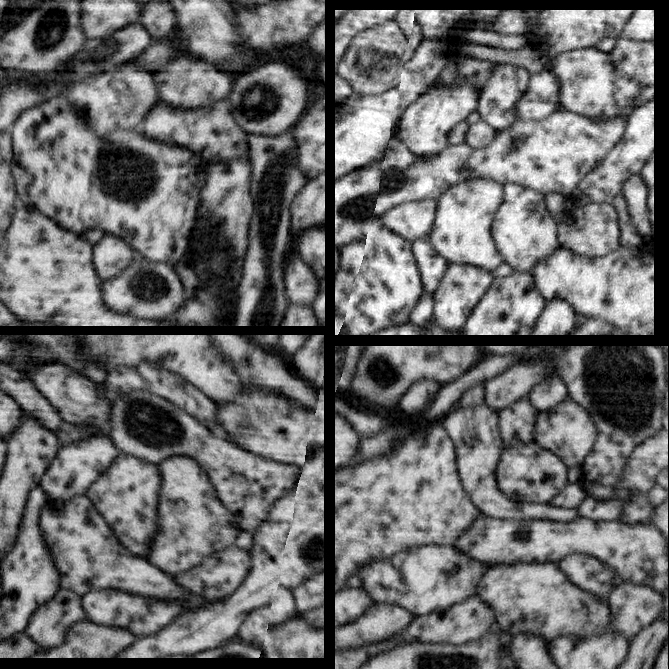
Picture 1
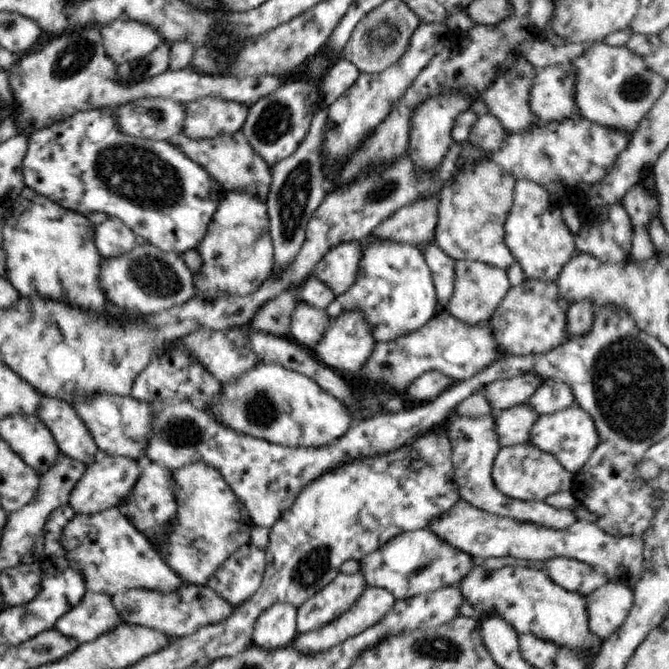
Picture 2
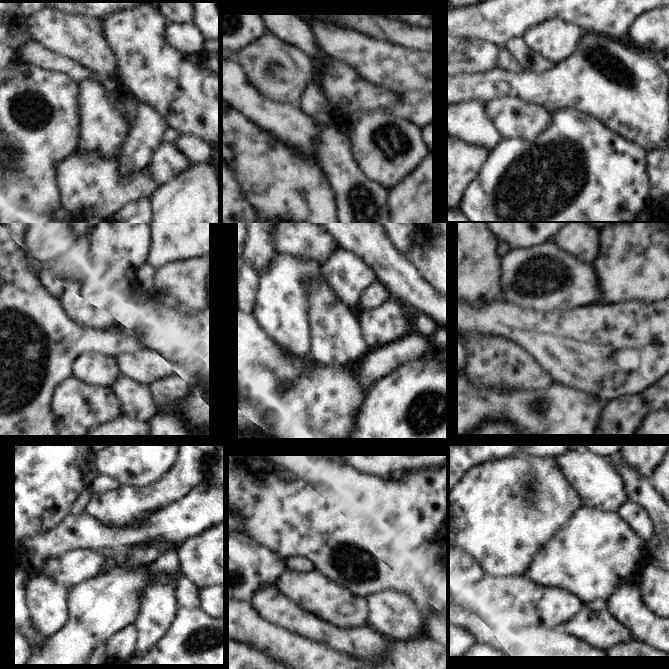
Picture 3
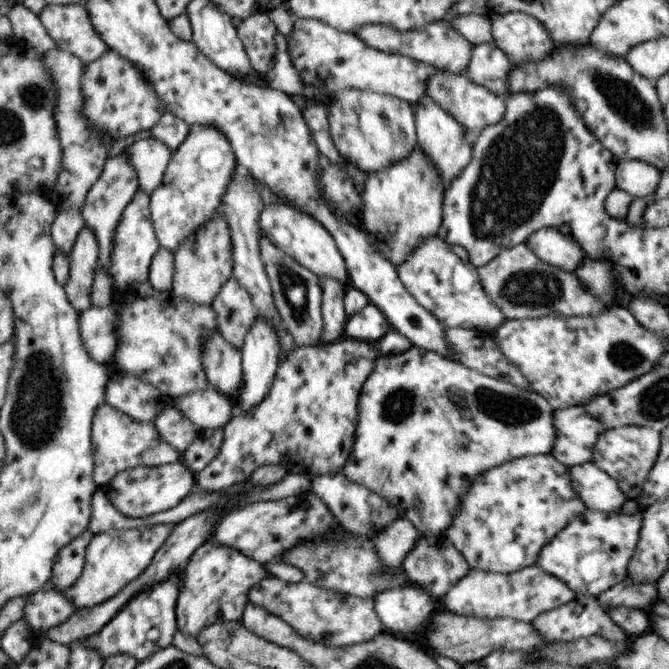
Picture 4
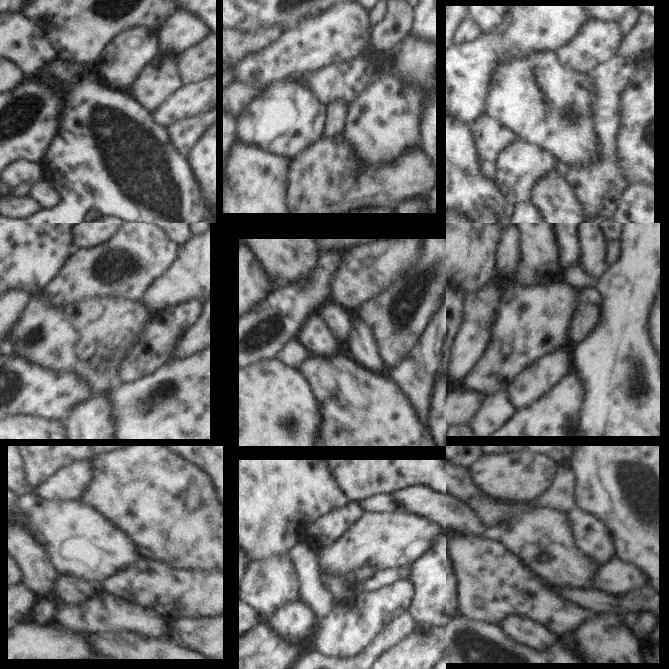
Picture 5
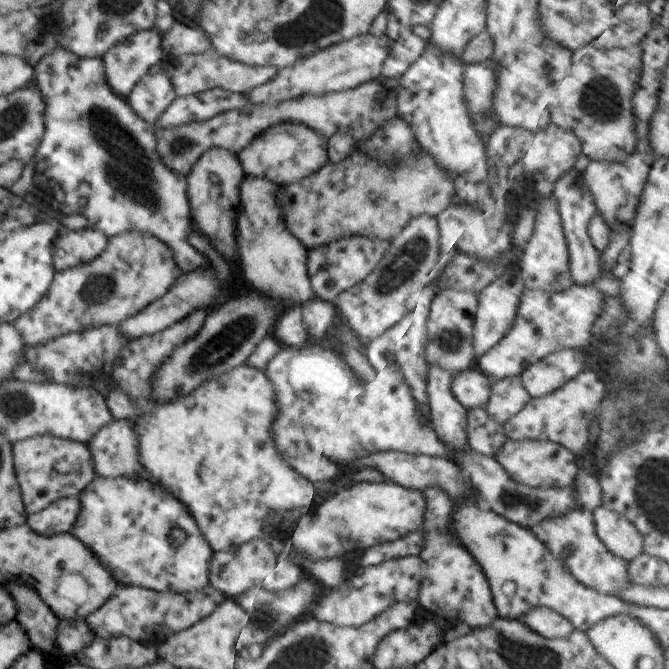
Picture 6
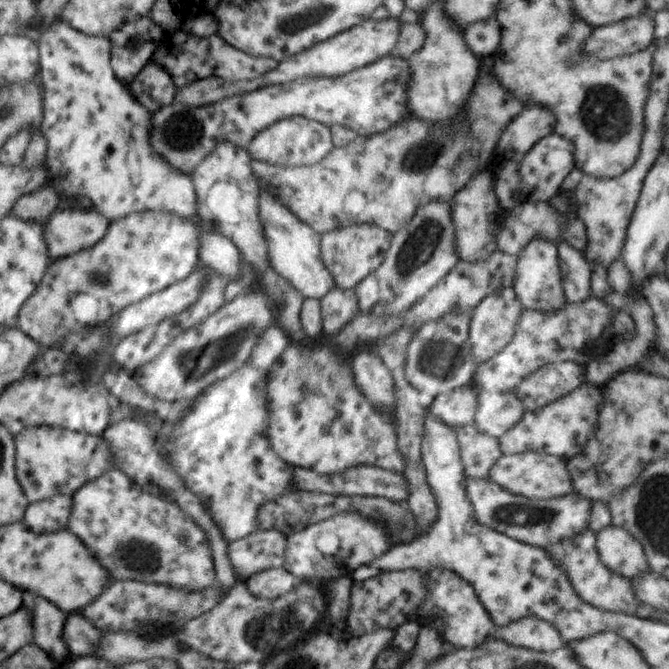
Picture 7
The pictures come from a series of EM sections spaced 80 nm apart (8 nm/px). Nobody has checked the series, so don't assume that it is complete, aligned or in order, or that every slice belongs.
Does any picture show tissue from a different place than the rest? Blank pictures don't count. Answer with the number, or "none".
none

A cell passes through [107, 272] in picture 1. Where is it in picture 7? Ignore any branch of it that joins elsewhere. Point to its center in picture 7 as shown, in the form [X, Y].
[70, 231]

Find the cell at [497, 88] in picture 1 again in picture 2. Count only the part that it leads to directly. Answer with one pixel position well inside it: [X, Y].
[508, 101]

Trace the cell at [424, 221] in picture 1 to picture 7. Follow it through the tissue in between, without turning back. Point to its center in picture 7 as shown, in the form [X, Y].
[350, 255]

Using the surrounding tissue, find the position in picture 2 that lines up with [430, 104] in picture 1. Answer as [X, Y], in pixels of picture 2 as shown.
[425, 97]

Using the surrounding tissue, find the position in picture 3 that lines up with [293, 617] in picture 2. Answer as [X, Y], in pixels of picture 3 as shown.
[373, 608]

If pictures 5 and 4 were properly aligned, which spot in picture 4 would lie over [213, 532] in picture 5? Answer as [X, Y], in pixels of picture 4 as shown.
[478, 536]

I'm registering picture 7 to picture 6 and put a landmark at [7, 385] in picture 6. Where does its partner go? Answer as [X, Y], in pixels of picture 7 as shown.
[9, 374]

